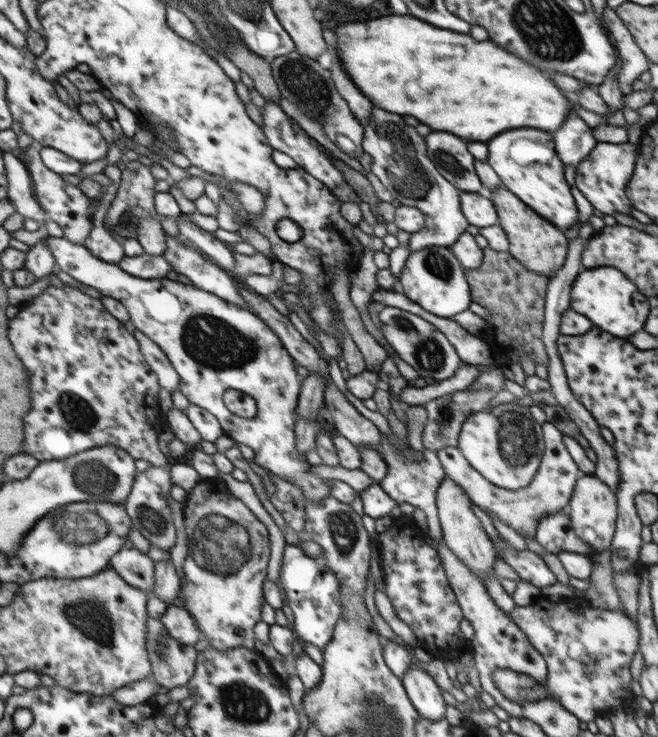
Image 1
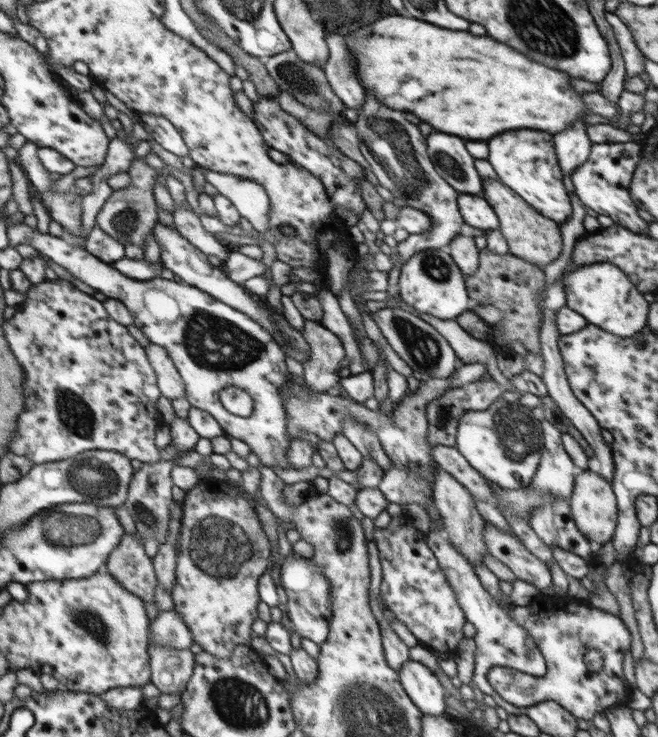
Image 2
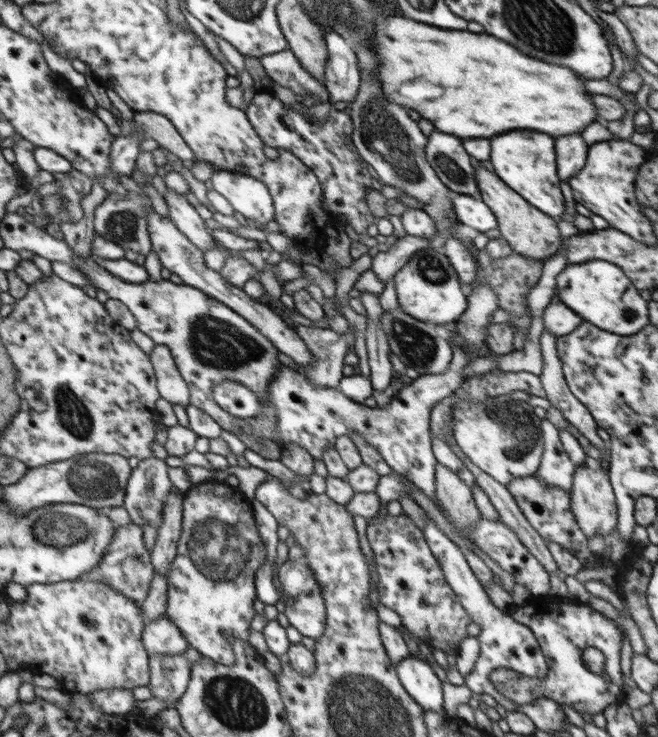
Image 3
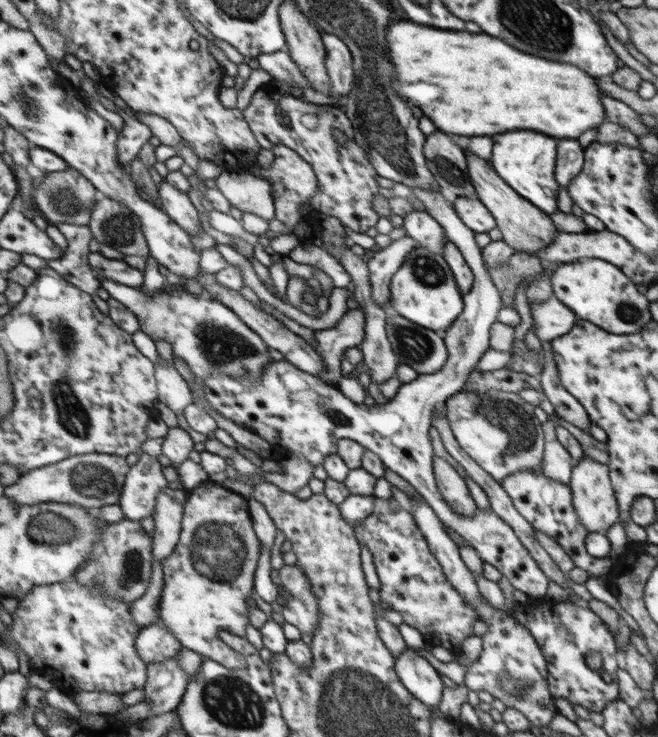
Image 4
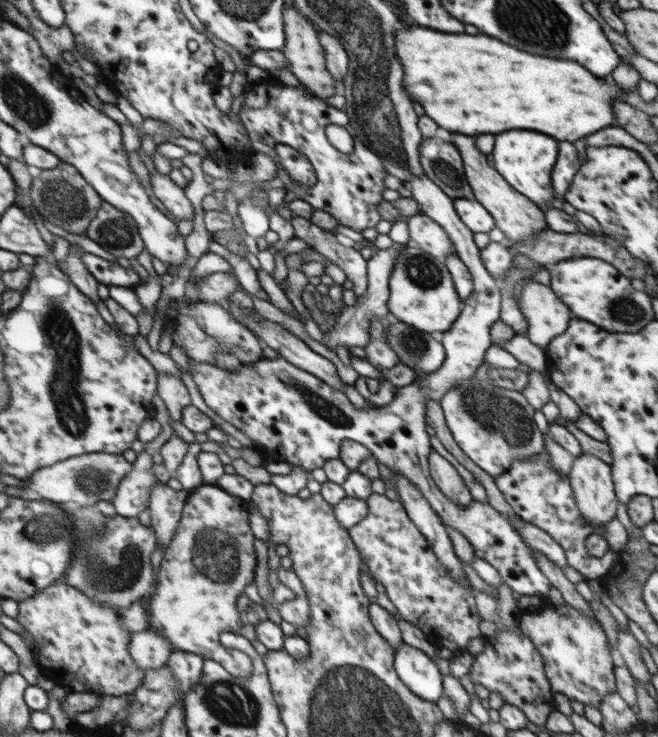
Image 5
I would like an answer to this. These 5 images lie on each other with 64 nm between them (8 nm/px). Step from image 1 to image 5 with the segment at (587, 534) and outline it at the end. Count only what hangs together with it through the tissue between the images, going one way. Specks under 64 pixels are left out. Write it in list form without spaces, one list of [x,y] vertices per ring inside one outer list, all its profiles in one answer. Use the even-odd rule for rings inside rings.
[[[583,453],[575,457],[568,475],[576,505],[590,525],[606,526],[616,517],[617,496],[611,465]]]

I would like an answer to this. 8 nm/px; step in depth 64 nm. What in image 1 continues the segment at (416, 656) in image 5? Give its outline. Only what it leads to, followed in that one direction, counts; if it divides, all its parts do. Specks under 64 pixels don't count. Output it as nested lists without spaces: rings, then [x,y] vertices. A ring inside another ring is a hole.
[[[412,664],[401,679],[408,699],[420,713],[420,718],[430,721],[445,718],[444,691],[430,674]]]

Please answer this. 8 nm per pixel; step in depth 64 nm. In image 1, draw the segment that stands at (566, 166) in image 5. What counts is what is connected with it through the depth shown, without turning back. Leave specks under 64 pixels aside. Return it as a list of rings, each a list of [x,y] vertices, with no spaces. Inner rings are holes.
[[[570,114],[566,124],[554,132],[553,142],[558,159],[565,166],[582,162],[598,144],[594,139],[593,129],[574,114]]]

